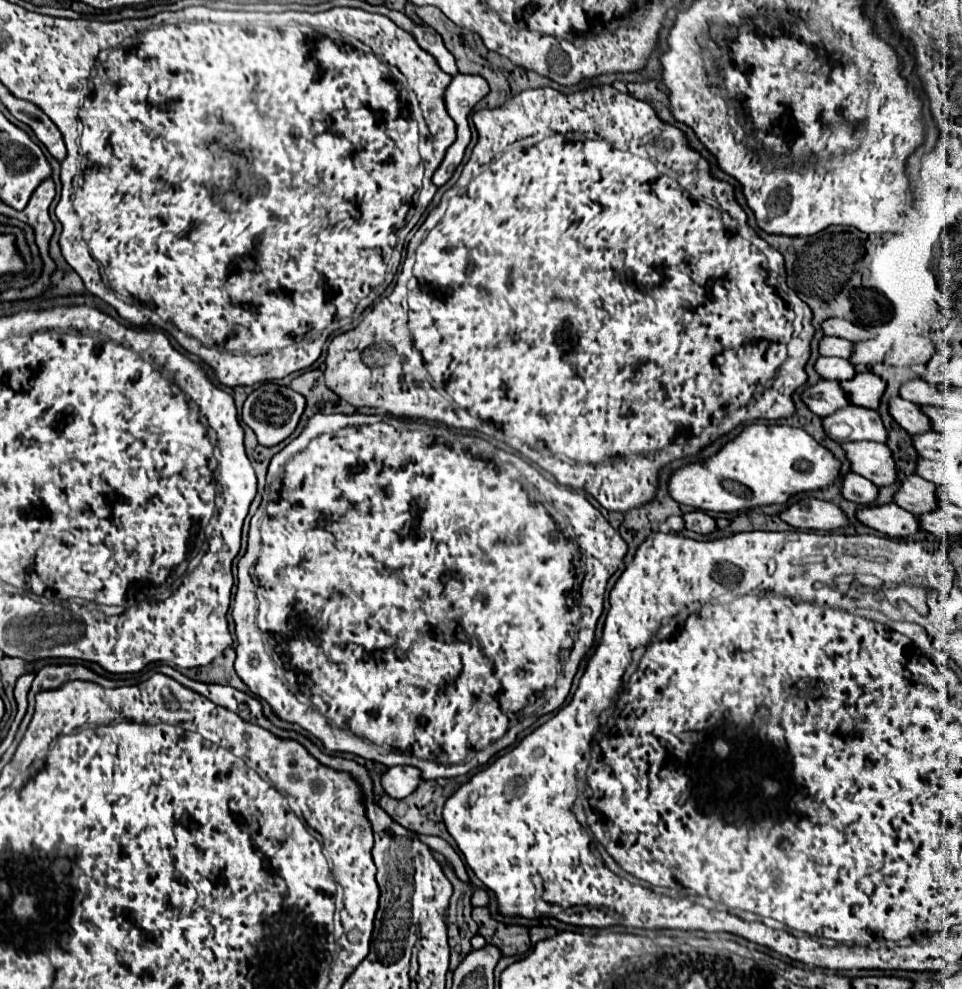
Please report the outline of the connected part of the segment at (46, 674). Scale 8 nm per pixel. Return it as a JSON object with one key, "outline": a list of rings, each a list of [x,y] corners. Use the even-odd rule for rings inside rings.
{"outline":[[[61,663],[61,665],[45,665],[39,669],[39,673],[35,675],[35,681],[33,681],[33,687],[29,691],[29,705],[33,707],[35,703],[35,695],[39,691],[45,691],[45,689],[57,689],[61,687],[67,679],[83,679],[83,681],[95,681],[99,685],[105,685],[105,688],[117,688],[123,685],[135,685],[140,682],[140,678],[132,679],[108,679],[107,677],[101,677],[97,675],[95,671],[91,671],[89,667],[85,667],[83,663]]]}

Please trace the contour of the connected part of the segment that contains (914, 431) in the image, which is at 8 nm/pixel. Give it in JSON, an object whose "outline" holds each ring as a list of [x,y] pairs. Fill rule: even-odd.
{"outline":[[[893,397],[889,403],[889,411],[893,419],[909,433],[909,435],[919,435],[931,431],[931,419],[921,411],[919,405],[905,401],[901,397]]]}

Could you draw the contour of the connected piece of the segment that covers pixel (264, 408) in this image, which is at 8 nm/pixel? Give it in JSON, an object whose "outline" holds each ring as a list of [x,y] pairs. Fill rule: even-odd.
{"outline":[[[263,383],[257,387],[243,405],[243,421],[255,431],[257,441],[265,447],[279,445],[285,441],[297,427],[305,409],[305,397],[295,393],[291,387],[283,387],[279,383]]]}

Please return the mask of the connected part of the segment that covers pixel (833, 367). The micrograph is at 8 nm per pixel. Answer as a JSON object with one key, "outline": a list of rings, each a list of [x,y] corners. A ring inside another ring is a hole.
{"outline":[[[819,357],[815,363],[817,373],[823,379],[835,379],[835,381],[847,381],[855,377],[855,367],[847,359],[837,357]]]}

